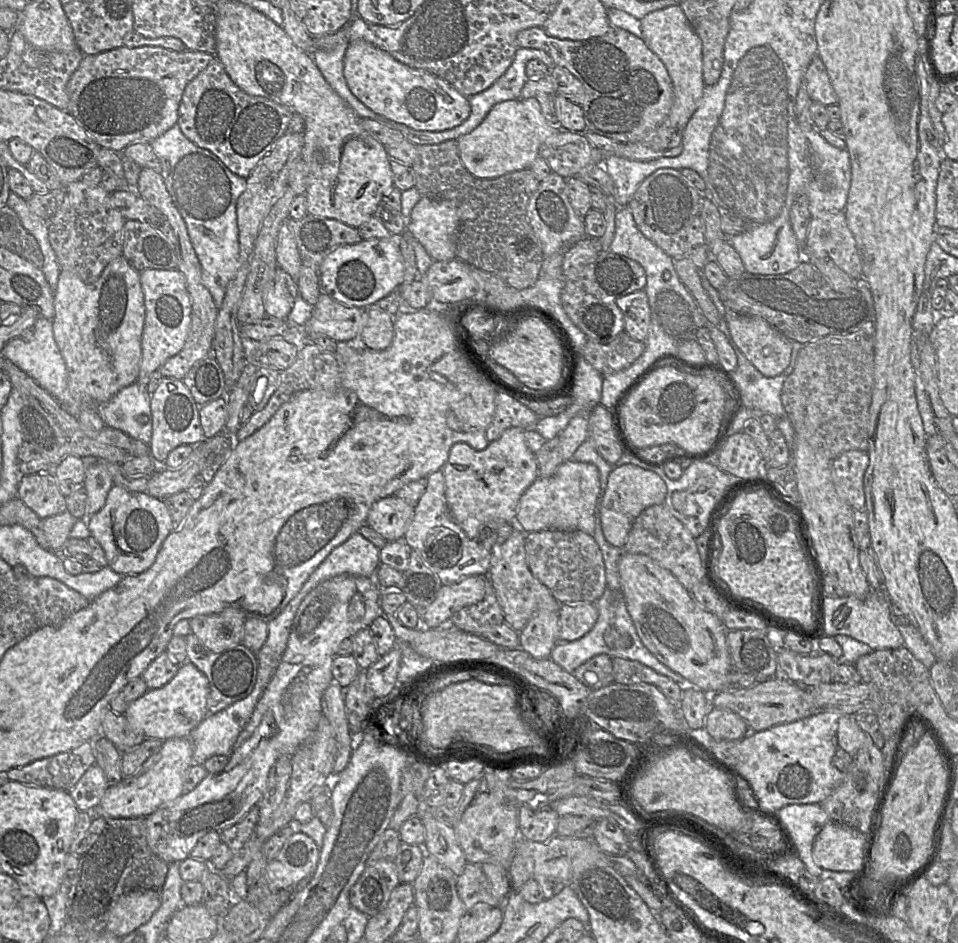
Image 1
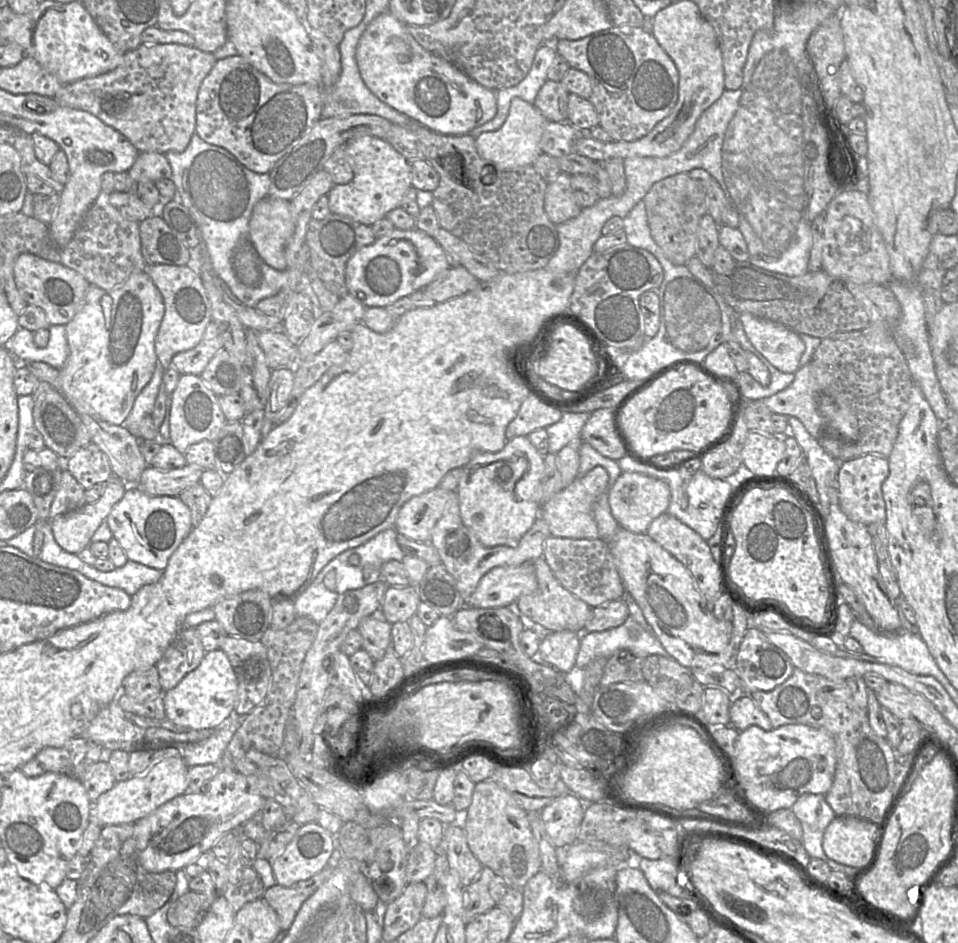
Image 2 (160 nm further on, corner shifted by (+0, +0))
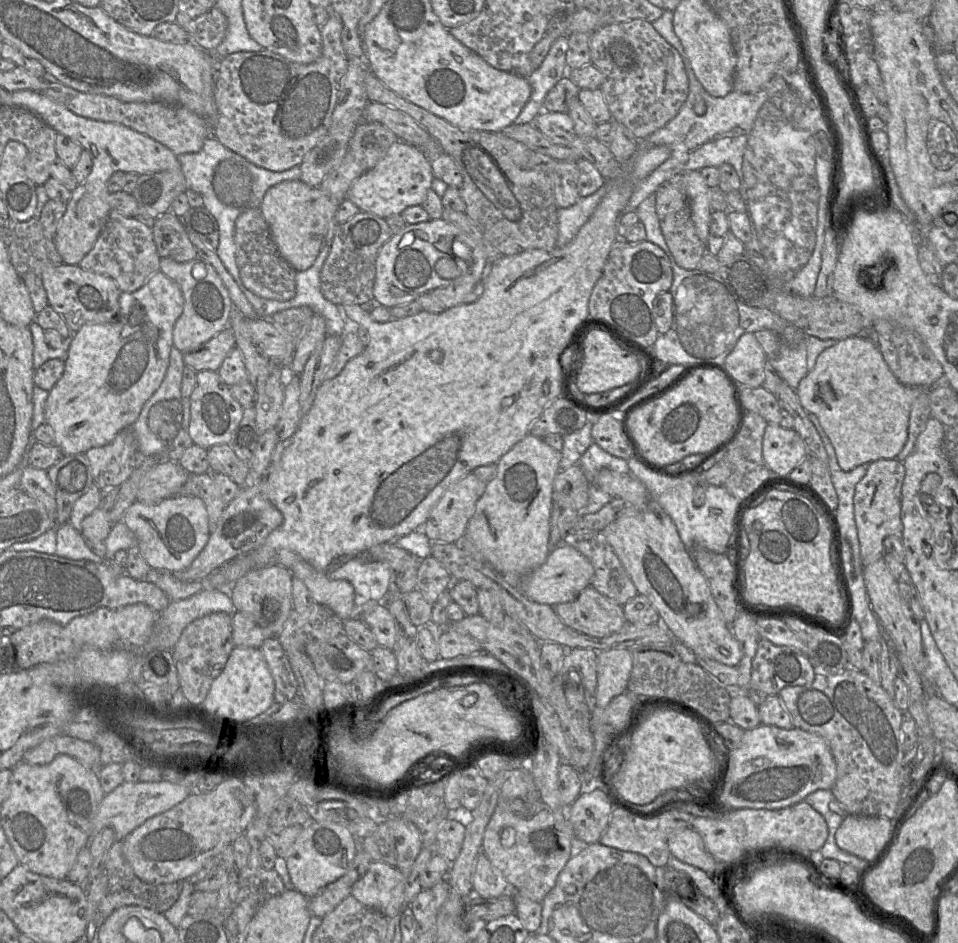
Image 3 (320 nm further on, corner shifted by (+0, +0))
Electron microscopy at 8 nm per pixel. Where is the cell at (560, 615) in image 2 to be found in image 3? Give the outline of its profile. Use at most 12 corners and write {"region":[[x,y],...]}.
{"region":[[591,586],[553,606],[572,629],[601,637],[627,623],[623,605]]}

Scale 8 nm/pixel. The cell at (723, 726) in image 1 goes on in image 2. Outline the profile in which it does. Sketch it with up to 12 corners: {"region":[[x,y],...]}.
{"region":[[749,695],[729,706],[730,725],[774,729]]}

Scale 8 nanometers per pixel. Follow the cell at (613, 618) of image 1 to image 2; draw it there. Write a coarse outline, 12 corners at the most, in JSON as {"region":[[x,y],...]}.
{"region":[[630,616],[619,627],[578,633],[575,667],[629,650],[670,657]]}

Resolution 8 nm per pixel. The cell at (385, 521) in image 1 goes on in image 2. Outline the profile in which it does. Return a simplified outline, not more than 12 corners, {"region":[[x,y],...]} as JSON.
{"region":[[435,488],[412,497],[394,524],[398,534],[429,542],[451,493]]}

